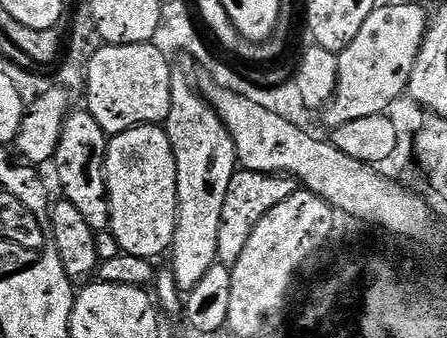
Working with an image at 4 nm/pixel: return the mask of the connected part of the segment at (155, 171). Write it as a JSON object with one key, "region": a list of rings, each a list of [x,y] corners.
{"region":[[[141,125],[138,129],[123,131],[122,133],[110,136],[105,151],[105,182],[109,187],[109,229],[113,237],[118,241],[118,247],[122,254],[130,253],[136,257],[147,257],[157,259],[160,253],[170,252],[173,236],[177,230],[177,168],[175,167],[175,155],[166,135],[164,128],[155,125]]]}

